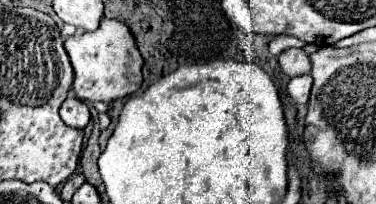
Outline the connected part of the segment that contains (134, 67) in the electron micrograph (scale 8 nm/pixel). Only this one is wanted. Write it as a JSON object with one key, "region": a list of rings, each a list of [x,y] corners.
{"region":[[[102,18],[100,26],[92,32],[76,32],[64,40],[64,48],[74,68],[74,94],[86,102],[114,102],[132,96],[142,86],[142,56],[136,48],[134,36],[118,20]]]}

